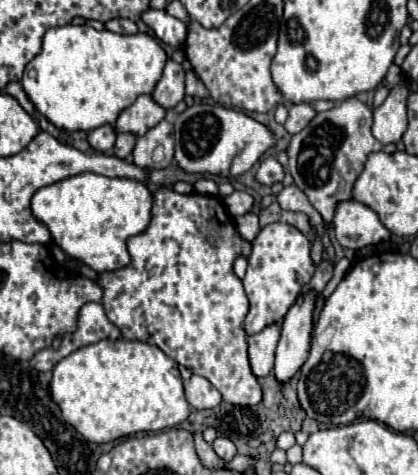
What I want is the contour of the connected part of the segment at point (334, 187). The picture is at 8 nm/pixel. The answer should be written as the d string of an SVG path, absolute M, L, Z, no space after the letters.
M349 98L327 112L319 112L303 132L291 138L287 150L289 172L325 222L333 220L339 200L351 200L351 188L363 172L367 156L383 150L383 144L371 134L371 120L371 108L357 98Z

